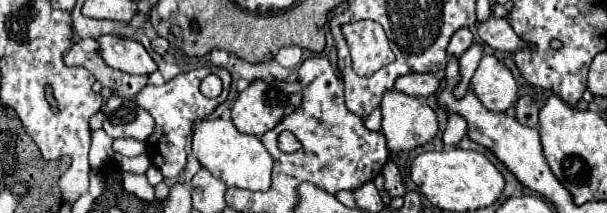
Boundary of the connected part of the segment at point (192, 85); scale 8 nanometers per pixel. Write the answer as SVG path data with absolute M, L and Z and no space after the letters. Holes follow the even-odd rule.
M202 67L202 69L194 69L194 71L188 71L188 73L182 73L178 77L174 77L172 81L166 81L164 85L160 87L144 87L138 95L136 95L136 103L146 109L154 121L156 121L156 127L148 139L146 139L146 147L148 147L148 157L152 157L152 165L160 169L160 173L166 177L166 179L172 179L172 177L178 177L180 171L186 167L186 141L188 141L188 135L192 135L192 125L196 119L204 119L206 115L210 115L220 103L226 101L228 97L228 91L230 91L230 73L222 67ZM206 75L218 75L222 79L222 85L224 85L224 91L220 97L216 99L208 99L200 93L200 81L206 77Z

